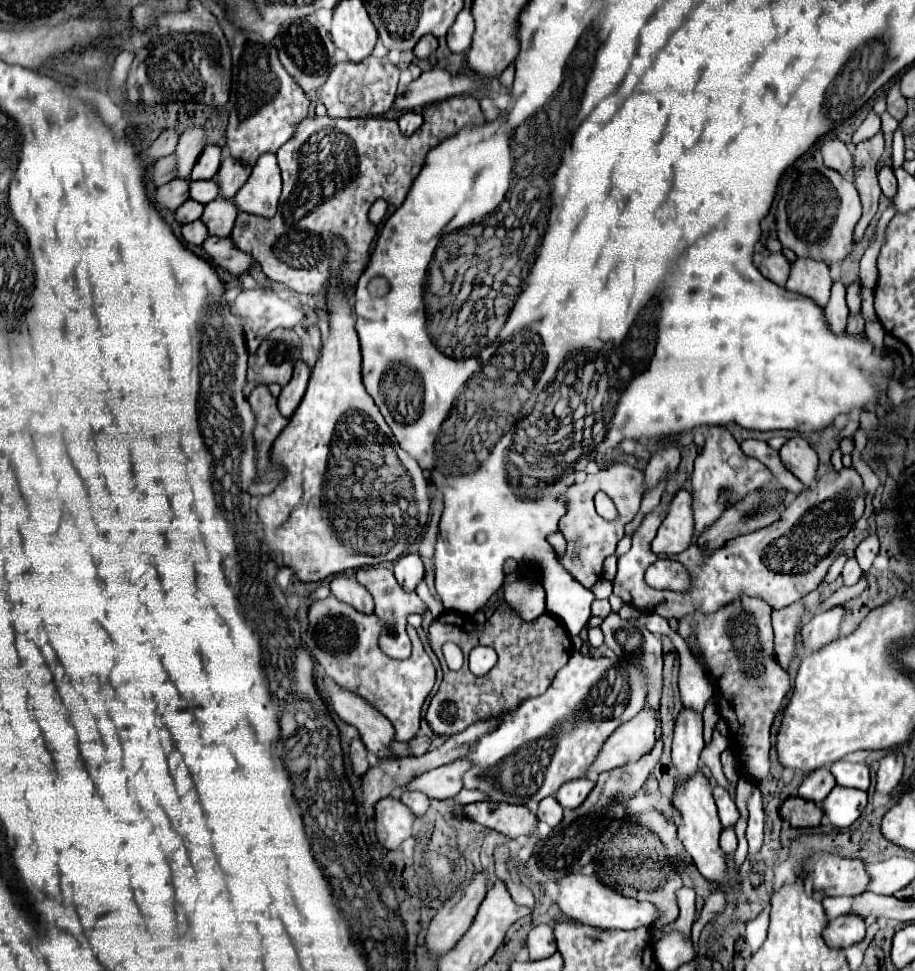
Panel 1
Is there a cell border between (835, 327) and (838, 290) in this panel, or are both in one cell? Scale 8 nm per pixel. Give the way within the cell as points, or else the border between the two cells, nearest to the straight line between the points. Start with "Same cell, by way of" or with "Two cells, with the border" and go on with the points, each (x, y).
Same cell, by way of (836, 309)

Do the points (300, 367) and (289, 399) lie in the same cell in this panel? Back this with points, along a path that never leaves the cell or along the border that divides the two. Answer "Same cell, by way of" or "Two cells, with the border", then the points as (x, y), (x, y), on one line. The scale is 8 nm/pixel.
Same cell, by way of (302, 379)

